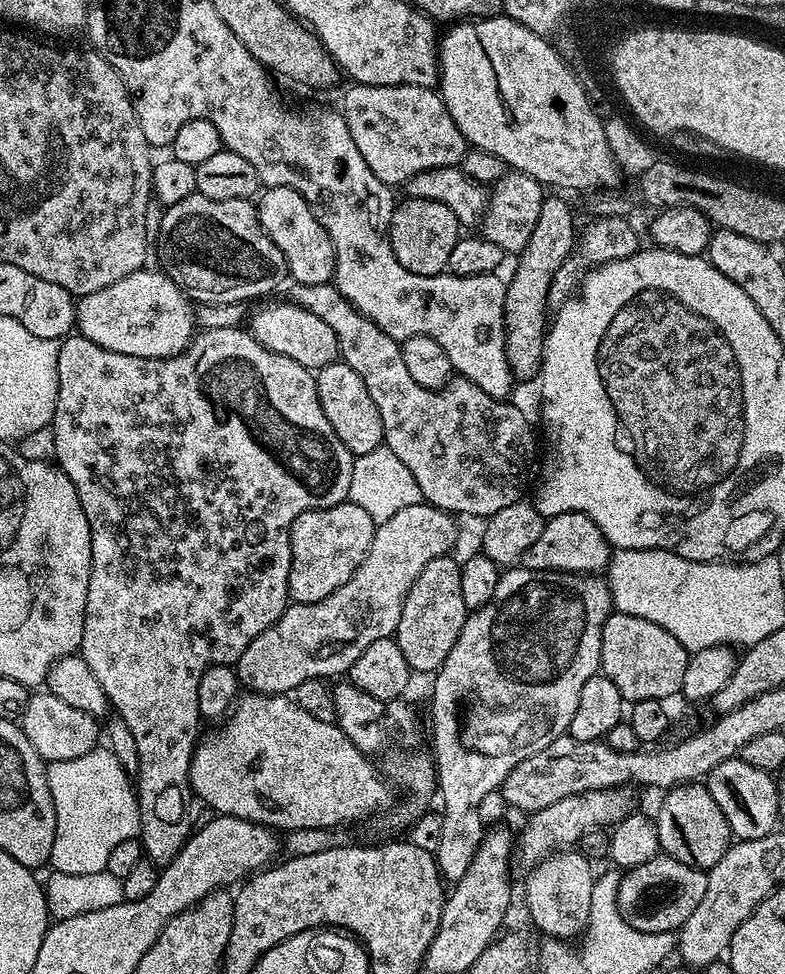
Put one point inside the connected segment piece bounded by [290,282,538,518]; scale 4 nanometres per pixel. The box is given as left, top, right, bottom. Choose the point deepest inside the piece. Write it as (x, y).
(469, 452)

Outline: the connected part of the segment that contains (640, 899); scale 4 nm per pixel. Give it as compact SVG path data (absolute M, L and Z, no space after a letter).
M659 855L627 869L618 886L618 910L634 930L675 933L694 914L706 895L707 871L678 862L673 856Z

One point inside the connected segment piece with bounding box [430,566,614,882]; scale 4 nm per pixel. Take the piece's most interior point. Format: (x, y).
(510, 686)

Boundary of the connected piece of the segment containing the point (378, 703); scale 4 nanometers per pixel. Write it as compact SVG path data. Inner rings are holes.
M344 680L340 683L332 691L337 724L354 746L358 746L365 754L373 754L380 751L383 753L392 747L412 750L419 745L420 720L405 699L382 700L366 694L354 682L346 683Z

